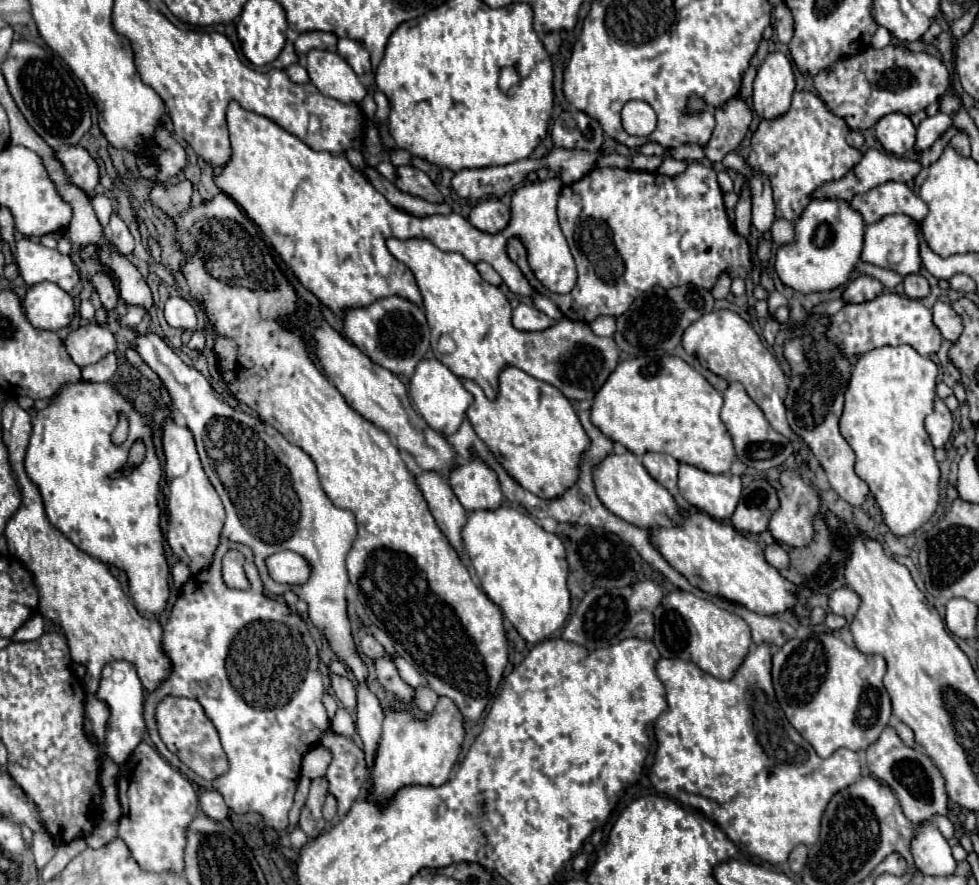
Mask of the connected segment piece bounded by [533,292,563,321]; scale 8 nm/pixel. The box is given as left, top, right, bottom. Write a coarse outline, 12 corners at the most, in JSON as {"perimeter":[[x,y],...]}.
{"perimeter":[[533,294],[537,310],[558,321],[563,317],[556,304],[542,294]]}

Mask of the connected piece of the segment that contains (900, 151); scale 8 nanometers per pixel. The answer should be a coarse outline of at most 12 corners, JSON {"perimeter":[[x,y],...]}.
{"perimeter":[[887,114],[875,134],[881,146],[905,156],[915,144],[915,126],[905,114]]}

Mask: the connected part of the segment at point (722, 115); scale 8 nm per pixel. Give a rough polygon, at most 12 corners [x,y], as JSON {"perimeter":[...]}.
{"perimeter":[[737,94],[715,110],[717,124],[705,156],[721,162],[739,148],[753,114]]}

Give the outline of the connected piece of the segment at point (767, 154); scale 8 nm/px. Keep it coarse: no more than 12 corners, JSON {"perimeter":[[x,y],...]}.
{"perimeter":[[813,92],[761,120],[747,166],[795,222],[861,160]]}

